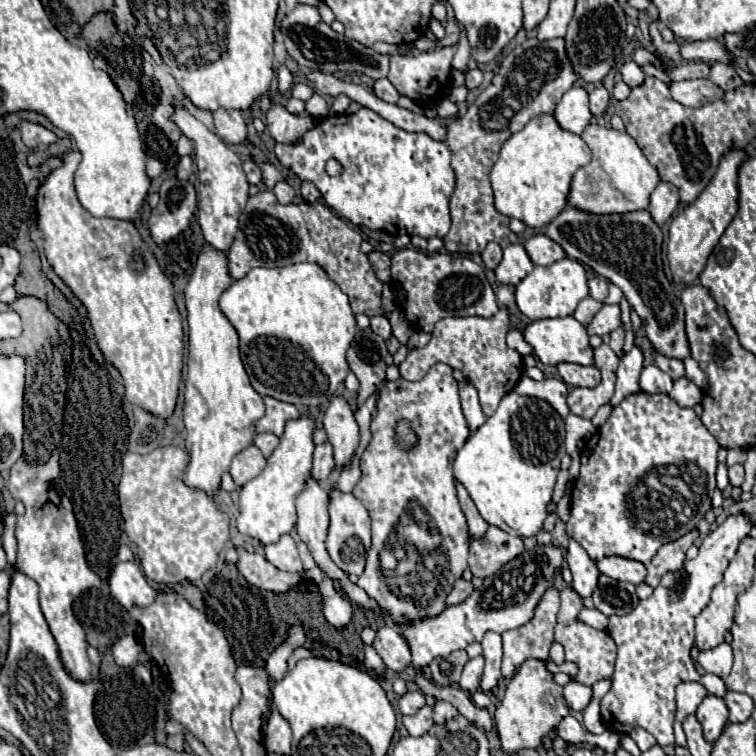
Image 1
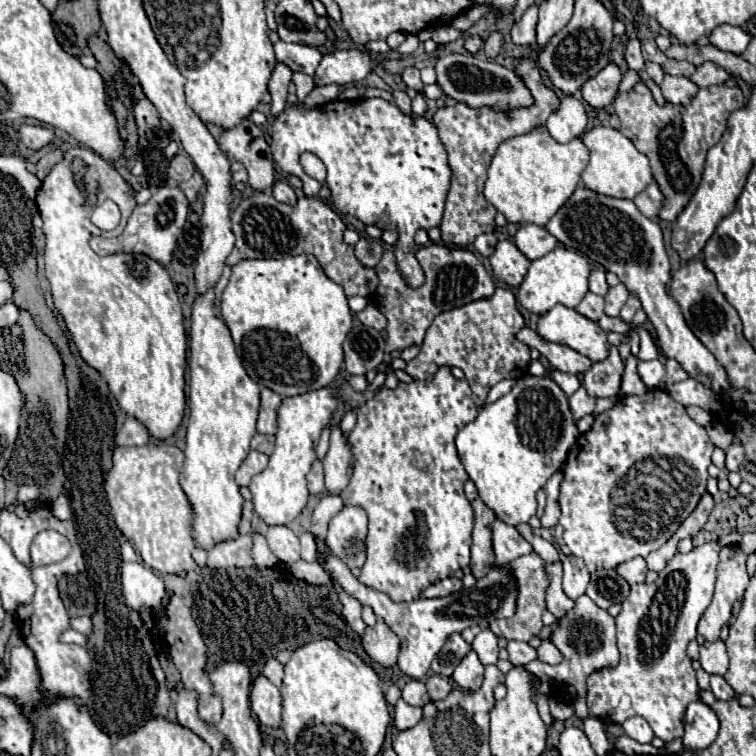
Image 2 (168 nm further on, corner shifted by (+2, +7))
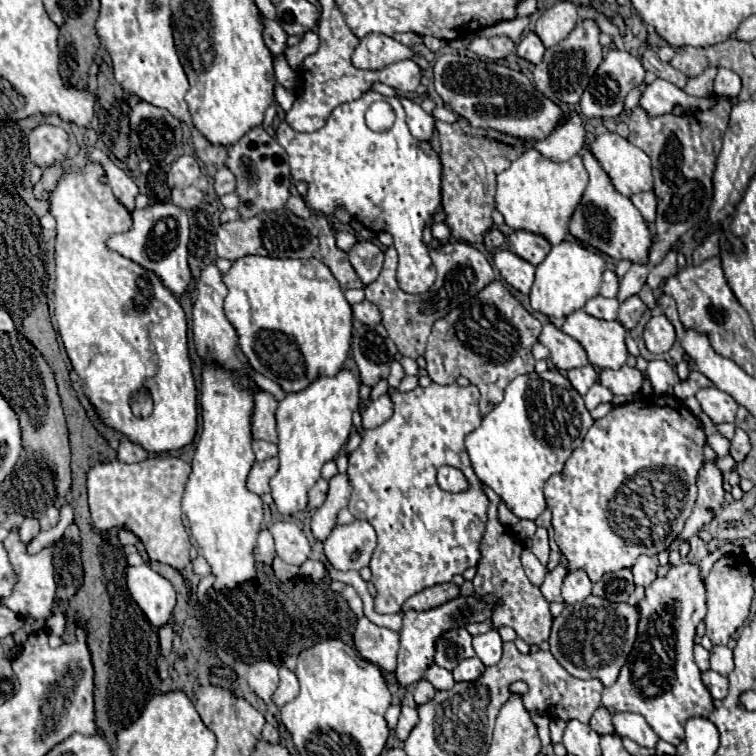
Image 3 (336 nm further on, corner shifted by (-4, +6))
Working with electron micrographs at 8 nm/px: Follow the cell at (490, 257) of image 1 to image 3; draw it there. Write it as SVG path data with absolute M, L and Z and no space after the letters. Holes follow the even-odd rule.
M497 228L489 230L489 232L487 232L487 236L485 236L485 248L487 248L487 250L501 248L501 246L503 246L503 242L505 242L505 236L503 236Z

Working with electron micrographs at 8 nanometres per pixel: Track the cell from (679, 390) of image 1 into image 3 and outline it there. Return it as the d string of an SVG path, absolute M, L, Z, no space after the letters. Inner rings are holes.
M701 388L695 398L699 400L703 412L715 422L715 424L721 424L721 422L733 422L735 420L735 414L737 414L737 402L717 390L717 388Z

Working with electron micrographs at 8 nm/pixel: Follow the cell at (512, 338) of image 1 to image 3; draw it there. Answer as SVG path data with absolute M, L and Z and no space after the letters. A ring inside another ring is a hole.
M553 324L543 326L539 334L539 342L551 352L551 360L559 370L571 370L571 368L581 368L589 364L589 358L583 346L571 336L563 334Z

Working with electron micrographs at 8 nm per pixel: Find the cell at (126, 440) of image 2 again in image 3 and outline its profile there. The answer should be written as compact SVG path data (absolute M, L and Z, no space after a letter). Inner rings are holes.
M121 438L121 444L119 444L119 450L117 450L117 458L121 462L127 462L127 464L133 464L133 462L139 462L139 460L145 460L149 454L143 446L131 442L129 438Z

